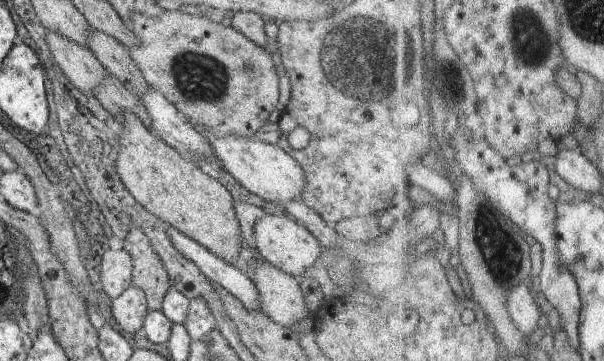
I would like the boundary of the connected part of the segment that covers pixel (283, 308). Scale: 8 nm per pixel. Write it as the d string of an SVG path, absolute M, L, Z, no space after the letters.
M260 259L252 278L259 292L260 310L277 324L290 329L312 315L299 287L300 279Z

